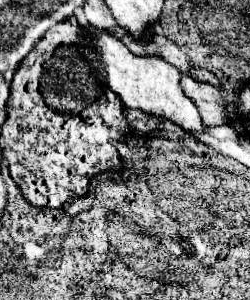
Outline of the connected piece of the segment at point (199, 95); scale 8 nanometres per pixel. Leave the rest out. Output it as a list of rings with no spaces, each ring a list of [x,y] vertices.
[[[182,76],[180,88],[194,102],[206,126],[216,126],[216,124],[226,122],[226,114],[224,114],[226,102],[216,86],[206,84],[206,82],[196,82],[190,76]]]

